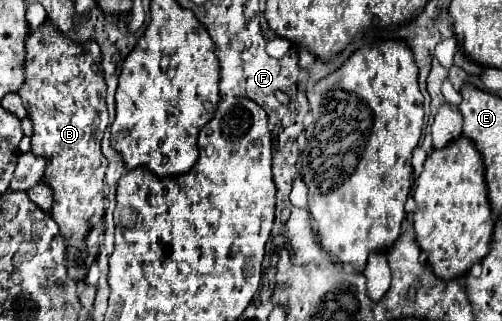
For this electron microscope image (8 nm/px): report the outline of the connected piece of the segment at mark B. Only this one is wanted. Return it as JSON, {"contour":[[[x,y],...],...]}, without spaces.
{"contour":[[[50,20],[40,24],[36,30],[28,34],[26,40],[26,80],[22,90],[18,90],[28,116],[34,122],[32,134],[32,152],[48,158],[48,168],[44,174],[44,182],[54,188],[54,212],[52,218],[60,226],[60,232],[66,240],[68,268],[70,278],[82,280],[88,274],[92,260],[98,254],[100,234],[104,232],[104,174],[108,168],[108,160],[100,150],[102,134],[108,126],[106,112],[106,82],[102,72],[102,52],[96,40],[86,40],[84,44],[72,42],[64,36]]]}

